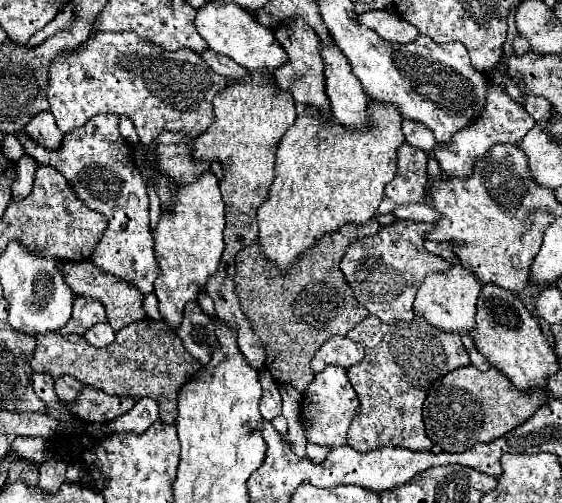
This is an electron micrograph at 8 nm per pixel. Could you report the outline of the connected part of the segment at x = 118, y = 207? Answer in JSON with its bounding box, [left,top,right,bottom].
[18,114,158,294]

